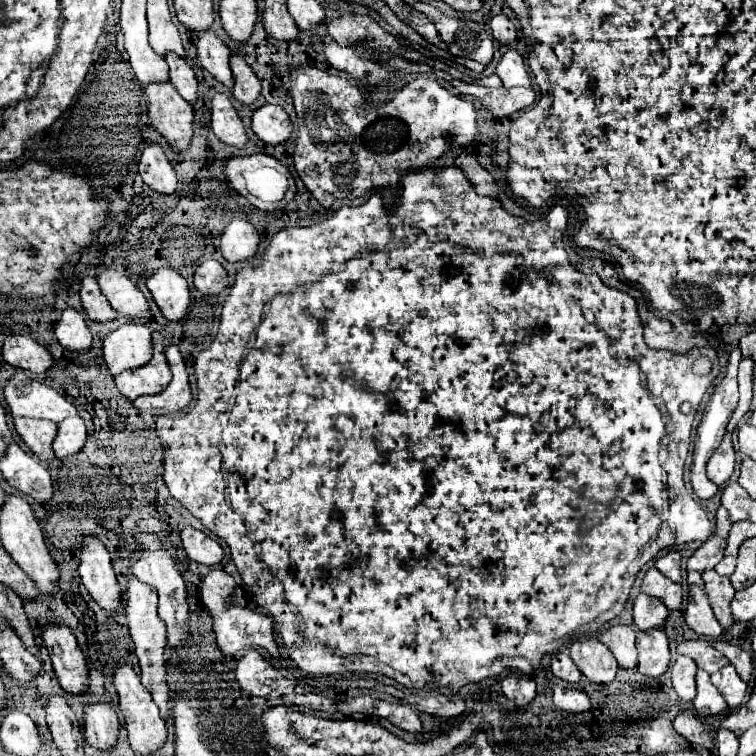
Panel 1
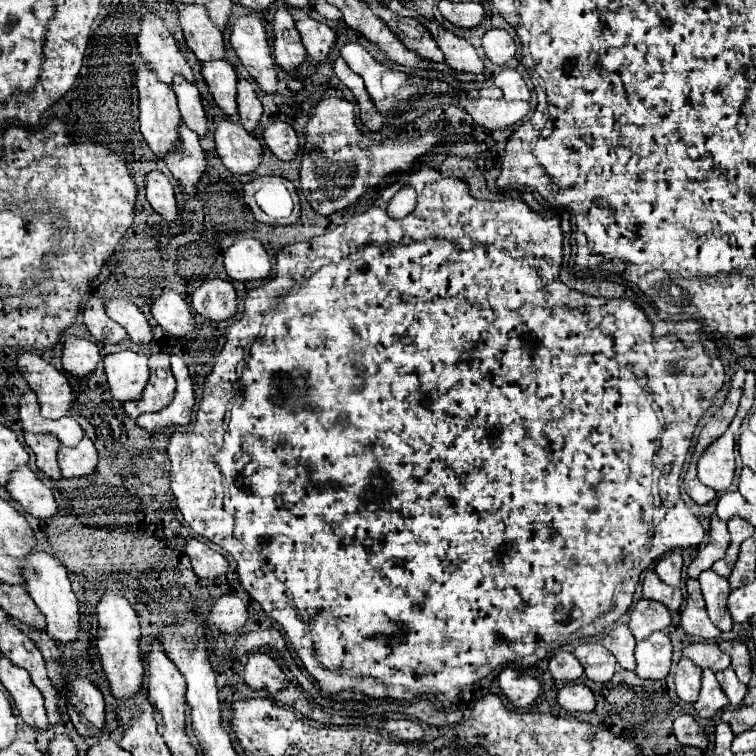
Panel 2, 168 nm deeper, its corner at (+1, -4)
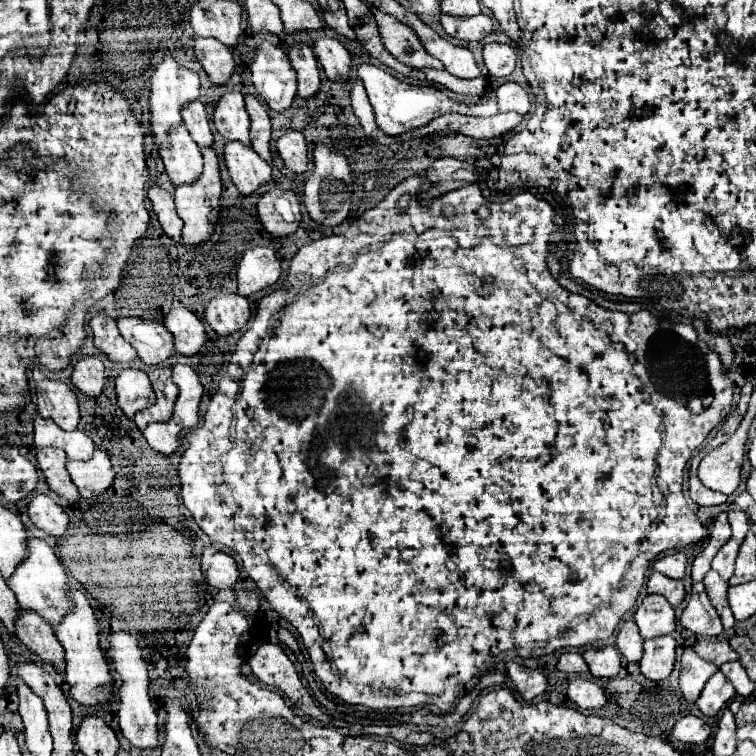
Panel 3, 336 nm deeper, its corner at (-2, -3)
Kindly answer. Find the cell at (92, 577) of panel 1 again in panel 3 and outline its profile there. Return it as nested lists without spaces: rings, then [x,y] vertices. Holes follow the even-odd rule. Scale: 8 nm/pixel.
[[[115,631],[109,635],[109,649],[107,649],[107,657],[111,661],[113,671],[117,673],[117,677],[121,679],[121,687],[119,687],[119,727],[121,733],[131,741],[133,747],[155,747],[157,745],[157,713],[151,705],[149,699],[149,677],[147,677],[147,663],[141,657],[141,647],[139,647],[139,633],[135,631]]]

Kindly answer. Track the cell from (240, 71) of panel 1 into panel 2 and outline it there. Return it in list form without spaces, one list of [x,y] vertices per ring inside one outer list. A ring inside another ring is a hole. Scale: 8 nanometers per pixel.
[[[238,82],[238,110],[240,110],[240,124],[246,132],[254,134],[260,118],[262,118],[262,104],[252,88],[250,82]]]

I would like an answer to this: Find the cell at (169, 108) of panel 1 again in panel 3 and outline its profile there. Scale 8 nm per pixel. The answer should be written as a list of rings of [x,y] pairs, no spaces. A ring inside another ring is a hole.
[[[203,147],[201,155],[205,159],[205,169],[203,173],[187,185],[179,185],[175,187],[175,205],[177,205],[177,213],[183,219],[185,227],[183,227],[183,243],[193,247],[199,245],[203,241],[207,241],[213,233],[213,225],[217,221],[219,215],[219,197],[221,197],[221,177],[219,177],[219,163],[217,163],[217,155],[213,149]]]

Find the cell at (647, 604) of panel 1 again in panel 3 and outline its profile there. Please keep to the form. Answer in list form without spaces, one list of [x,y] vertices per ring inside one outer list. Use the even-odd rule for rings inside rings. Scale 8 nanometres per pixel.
[[[647,595],[633,615],[641,637],[651,639],[675,631],[675,611],[661,595]]]

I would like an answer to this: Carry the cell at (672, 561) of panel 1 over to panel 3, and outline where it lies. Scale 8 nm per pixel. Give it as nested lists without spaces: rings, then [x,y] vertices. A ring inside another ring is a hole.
[[[673,553],[673,555],[665,555],[659,561],[655,561],[653,569],[663,573],[665,577],[683,579],[683,575],[685,575],[685,563],[687,563],[685,553]]]

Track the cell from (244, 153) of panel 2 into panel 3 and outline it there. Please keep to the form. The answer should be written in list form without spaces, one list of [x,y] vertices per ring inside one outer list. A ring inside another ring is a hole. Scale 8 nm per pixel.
[[[229,141],[223,151],[231,181],[243,195],[253,193],[261,183],[271,179],[271,165],[255,153],[251,145]]]

